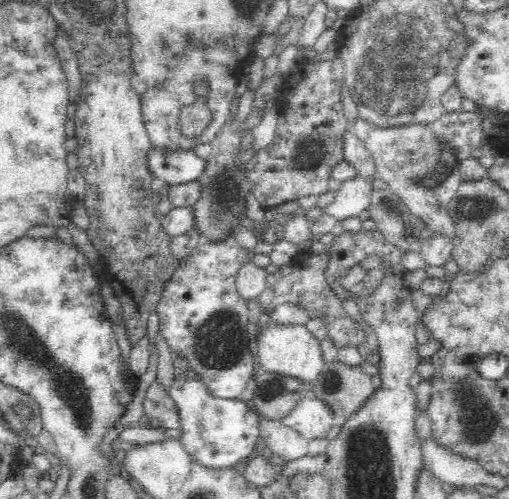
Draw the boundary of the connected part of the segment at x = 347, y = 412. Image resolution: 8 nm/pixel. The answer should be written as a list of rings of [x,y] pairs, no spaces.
[[[337,359],[325,361],[318,377],[315,377],[311,383],[313,396],[327,403],[333,413],[334,424],[342,426],[342,423],[350,419],[375,392],[370,379],[372,376],[364,373],[360,366],[350,367]]]

